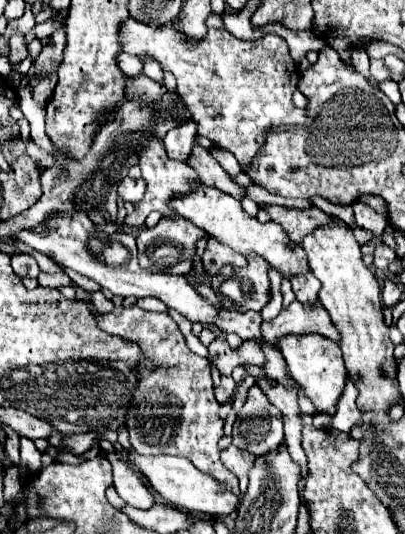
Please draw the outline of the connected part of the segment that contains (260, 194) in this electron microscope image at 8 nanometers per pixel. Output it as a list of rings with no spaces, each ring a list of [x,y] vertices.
[[[258,185],[248,187],[248,195],[250,195],[250,199],[256,201],[256,203],[276,203],[276,205],[284,205],[284,207],[300,207],[300,209],[314,207],[308,199],[288,199],[288,197],[280,197],[280,195],[274,195],[274,193],[266,191],[264,187],[258,187]]]

